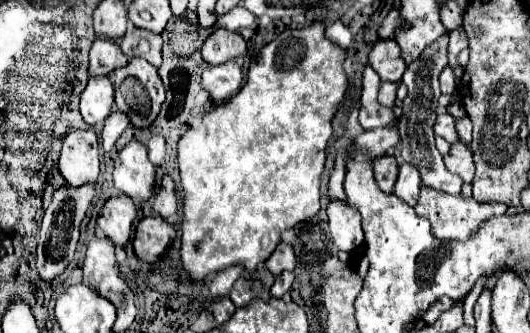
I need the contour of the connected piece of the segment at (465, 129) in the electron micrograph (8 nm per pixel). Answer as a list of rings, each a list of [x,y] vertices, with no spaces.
[[[467,116],[455,118],[455,128],[457,128],[457,134],[459,134],[461,142],[469,144],[471,142],[471,120]]]

